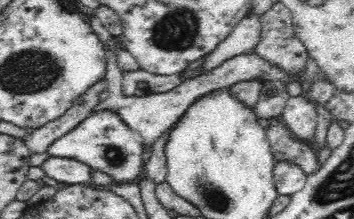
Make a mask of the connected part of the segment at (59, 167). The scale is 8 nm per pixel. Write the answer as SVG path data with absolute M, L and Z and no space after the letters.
M49 157L42 165L47 177L65 184L89 184L92 168L72 158Z

